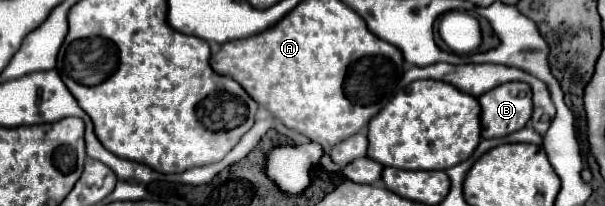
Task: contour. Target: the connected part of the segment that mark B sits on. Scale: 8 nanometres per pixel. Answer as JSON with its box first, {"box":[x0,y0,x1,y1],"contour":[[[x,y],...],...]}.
{"box":[480,81,532,137],"contour":[[[512,81],[484,93],[480,99],[482,107],[482,137],[506,137],[526,127],[532,117],[532,91],[530,85]]]}

